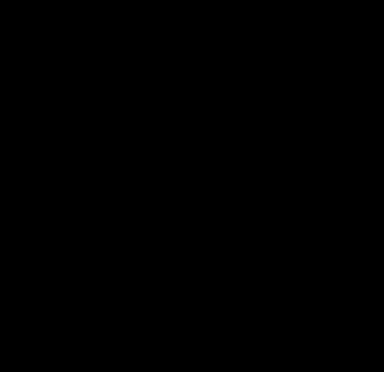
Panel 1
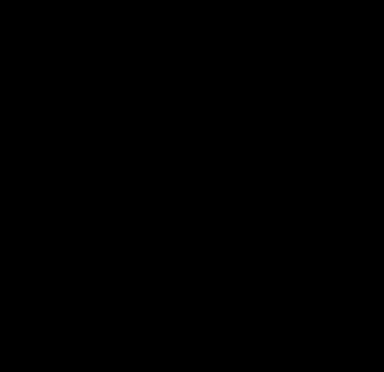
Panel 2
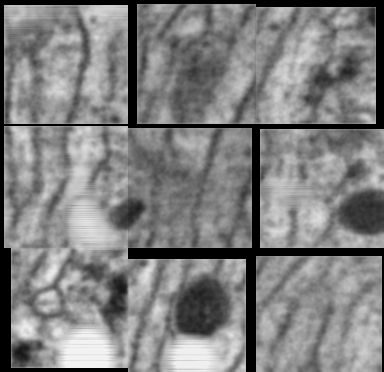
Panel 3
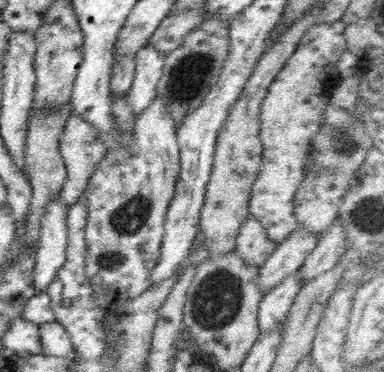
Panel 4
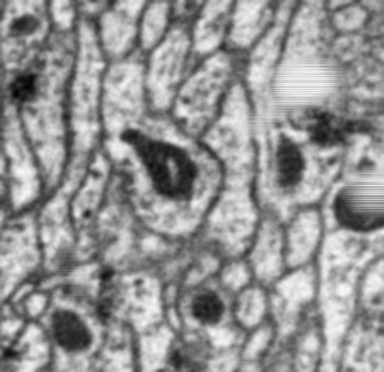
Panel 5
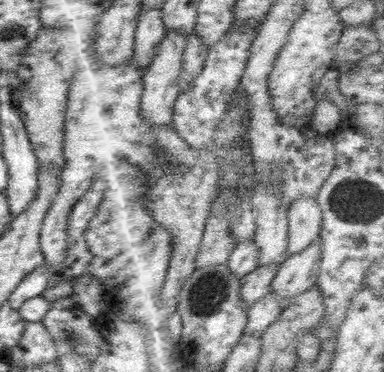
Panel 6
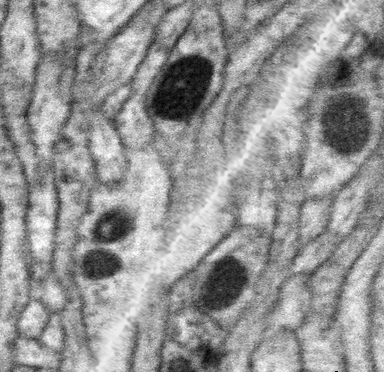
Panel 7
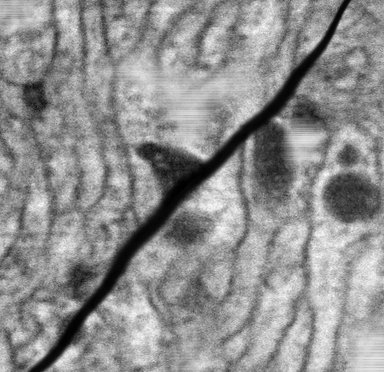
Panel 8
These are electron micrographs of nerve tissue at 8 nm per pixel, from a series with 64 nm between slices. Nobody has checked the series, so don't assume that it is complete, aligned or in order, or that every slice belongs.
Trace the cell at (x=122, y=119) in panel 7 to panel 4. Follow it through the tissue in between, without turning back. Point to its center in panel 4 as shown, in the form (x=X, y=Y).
(x=148, y=63)

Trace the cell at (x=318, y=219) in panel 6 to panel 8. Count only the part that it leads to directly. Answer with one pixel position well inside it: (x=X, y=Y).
(x=289, y=244)

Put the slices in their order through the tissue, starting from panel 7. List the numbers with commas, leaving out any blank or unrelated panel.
7, 4, 3, 6, 5, 8

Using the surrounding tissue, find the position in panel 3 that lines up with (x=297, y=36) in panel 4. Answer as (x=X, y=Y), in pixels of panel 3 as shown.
(x=285, y=39)

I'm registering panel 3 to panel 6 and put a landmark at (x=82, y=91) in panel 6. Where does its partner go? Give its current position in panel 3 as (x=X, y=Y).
(x=86, y=89)

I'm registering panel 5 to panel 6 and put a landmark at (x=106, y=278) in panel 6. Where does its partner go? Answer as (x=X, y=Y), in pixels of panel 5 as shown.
(x=105, y=272)

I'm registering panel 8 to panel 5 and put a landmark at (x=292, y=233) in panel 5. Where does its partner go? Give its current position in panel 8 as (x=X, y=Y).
(x=282, y=225)

